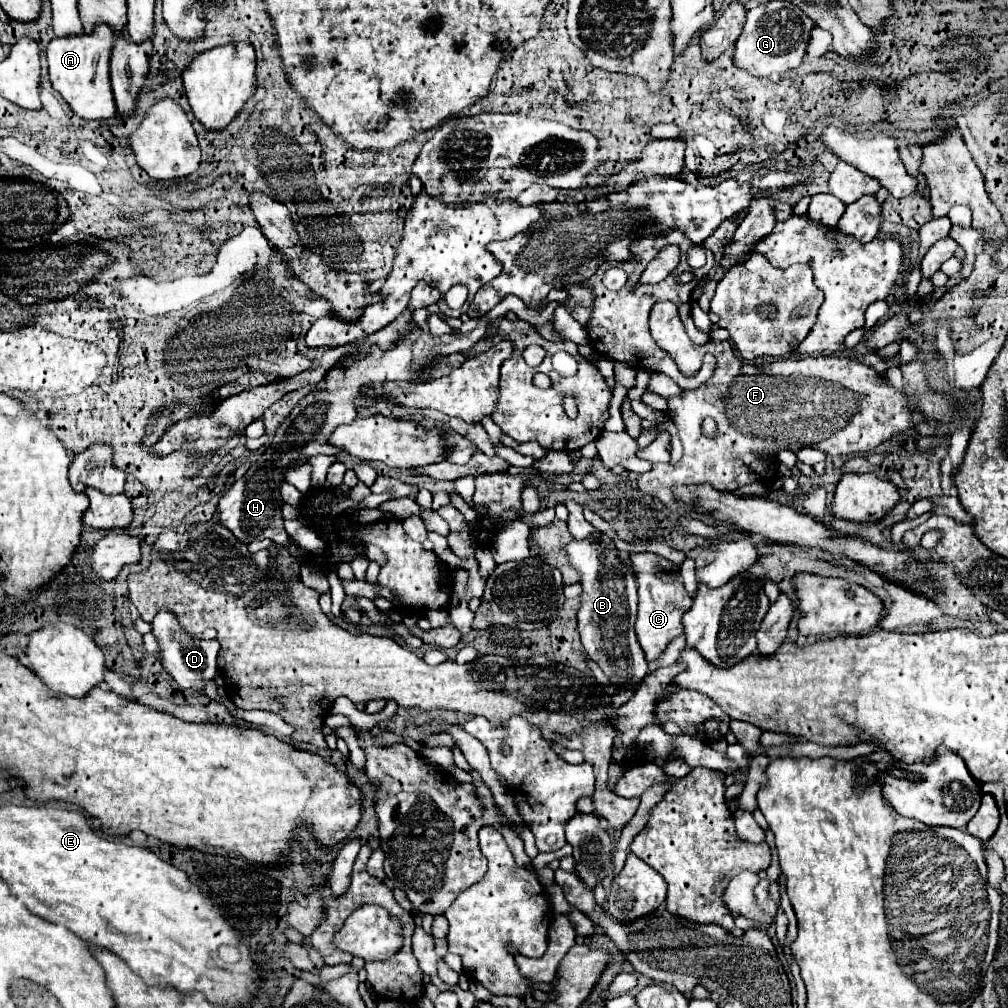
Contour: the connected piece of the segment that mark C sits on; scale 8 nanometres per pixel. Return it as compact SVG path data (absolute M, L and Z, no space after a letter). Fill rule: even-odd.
M628 553L628 559L632 561L632 569L636 573L638 579L638 615L636 615L636 635L638 641L646 653L648 661L656 661L658 655L664 651L664 647L676 637L684 633L684 625L682 625L682 615L686 613L686 607L690 607L690 595L684 589L680 571L670 569L666 573L658 571L658 563L660 563L660 555L656 553Z

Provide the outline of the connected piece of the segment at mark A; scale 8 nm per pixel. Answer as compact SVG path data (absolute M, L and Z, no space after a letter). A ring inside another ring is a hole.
M96 23L92 33L56 37L46 47L50 83L66 99L70 109L82 119L108 119L116 111L108 75L112 37L114 31L110 29L110 25Z

